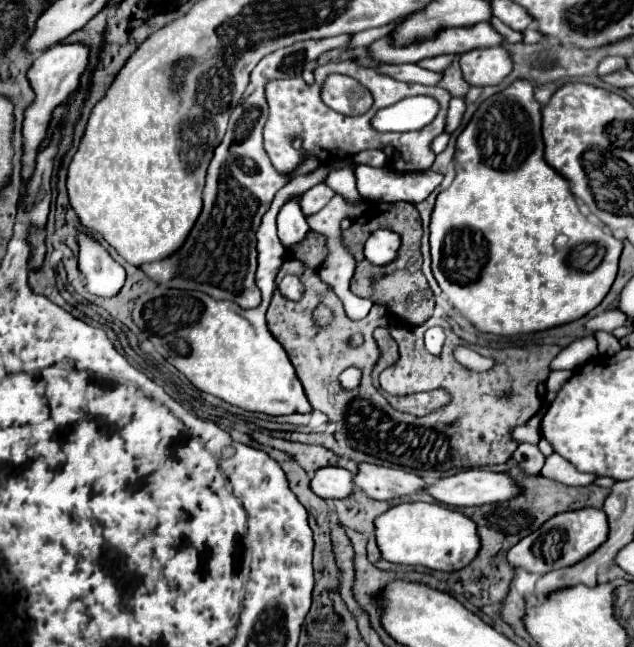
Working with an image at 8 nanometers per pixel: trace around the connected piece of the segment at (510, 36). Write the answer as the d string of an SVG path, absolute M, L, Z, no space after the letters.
M492 17L490 19L490 23L492 23L492 27L508 41L508 43L518 43L518 41L522 41L522 35L518 33L518 31L514 31L514 29L510 29L508 25L504 25L498 17Z

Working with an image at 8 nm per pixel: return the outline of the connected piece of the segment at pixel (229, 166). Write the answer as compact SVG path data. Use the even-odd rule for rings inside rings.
M350 35L300 41L264 57L250 75L250 85L234 109L228 131L222 143L214 149L214 157L206 171L204 207L188 233L184 245L170 257L154 263L144 263L140 269L156 283L176 289L196 289L214 299L228 299L244 309L254 309L260 303L260 289L254 283L256 273L256 235L252 229L260 227L264 213L268 211L274 195L288 183L288 177L278 173L264 147L262 129L268 121L268 103L264 87L272 79L284 79L294 73L302 73L304 57L314 61L322 53L348 45Z

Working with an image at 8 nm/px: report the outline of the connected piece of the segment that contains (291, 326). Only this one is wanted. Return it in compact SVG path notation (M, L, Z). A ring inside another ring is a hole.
M286 259L282 263L282 267L278 269L276 281L282 279L286 273L296 275L304 283L304 287L306 287L304 299L298 301L298 303L288 301L276 289L274 295L272 295L270 307L268 307L266 321L268 321L270 333L276 337L276 341L288 353L288 357L290 357L294 369L296 369L296 375L302 381L302 387L306 391L308 401L380 401L380 393L378 393L378 389L374 389L372 379L370 379L372 367L378 361L378 349L376 349L376 341L374 341L372 333L374 333L376 327L388 327L390 313L382 305L374 305L372 311L368 313L368 317L364 317L360 321L352 321L352 319L346 317L342 301L316 277L316 271L310 271L308 267L300 265L300 261L296 261L296 259ZM318 303L328 305L334 311L334 315L336 315L336 319L332 321L332 325L328 325L324 329L320 329L320 327L316 327L312 323L312 309ZM354 333L362 333L364 335L364 345L360 345L358 349L350 349L346 345L348 337L354 335ZM356 365L362 371L362 379L360 379L360 385L358 385L358 393L356 393L356 389L348 393L346 389L340 387L338 375L344 369L356 367ZM348 395L350 395L350 399L348 399Z

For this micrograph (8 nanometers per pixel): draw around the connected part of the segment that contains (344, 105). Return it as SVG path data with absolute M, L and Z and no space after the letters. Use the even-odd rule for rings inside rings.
M330 75L322 89L324 101L332 101L332 107L342 115L362 115L370 109L373 98L370 92L356 81L342 83L342 75Z

